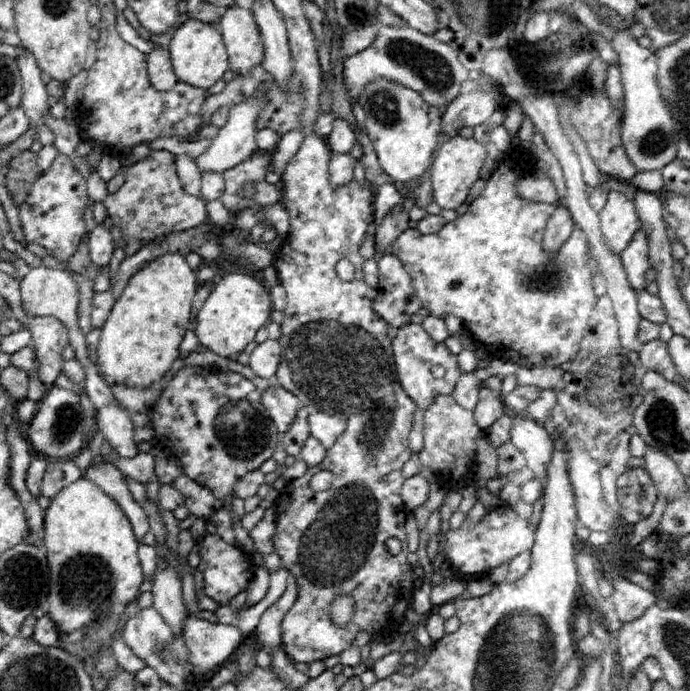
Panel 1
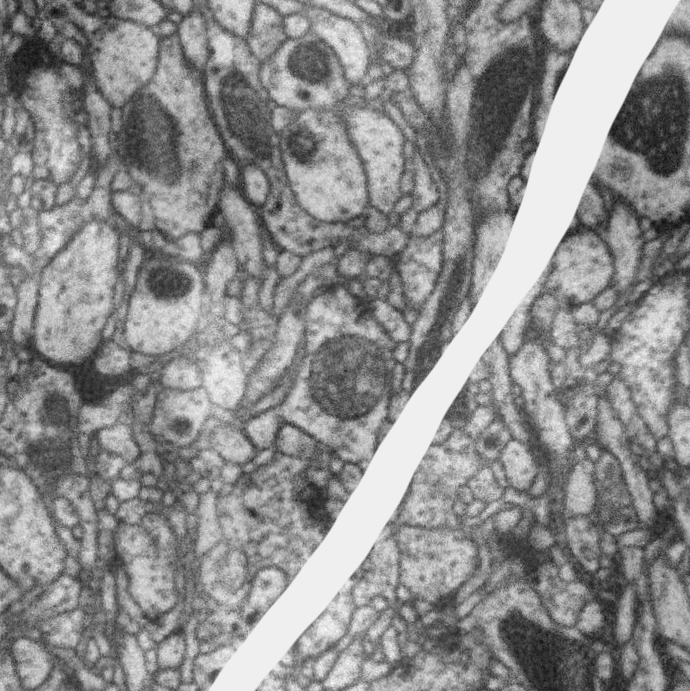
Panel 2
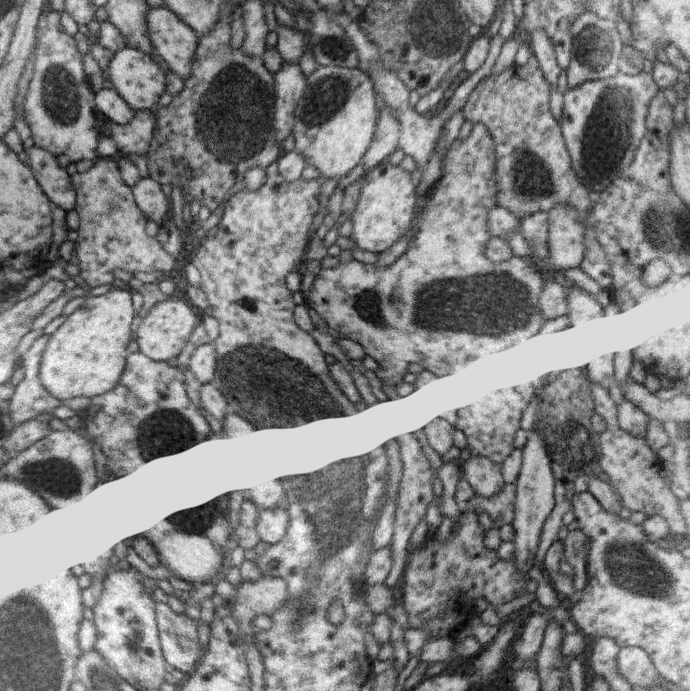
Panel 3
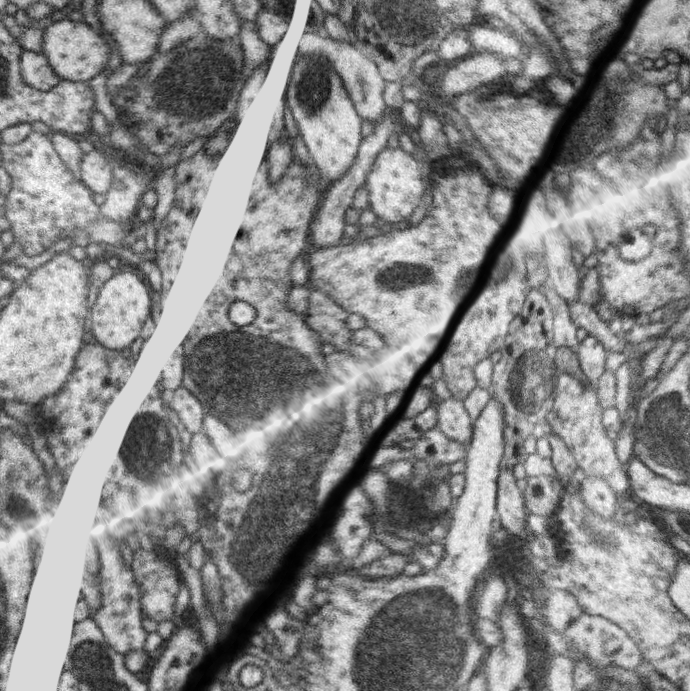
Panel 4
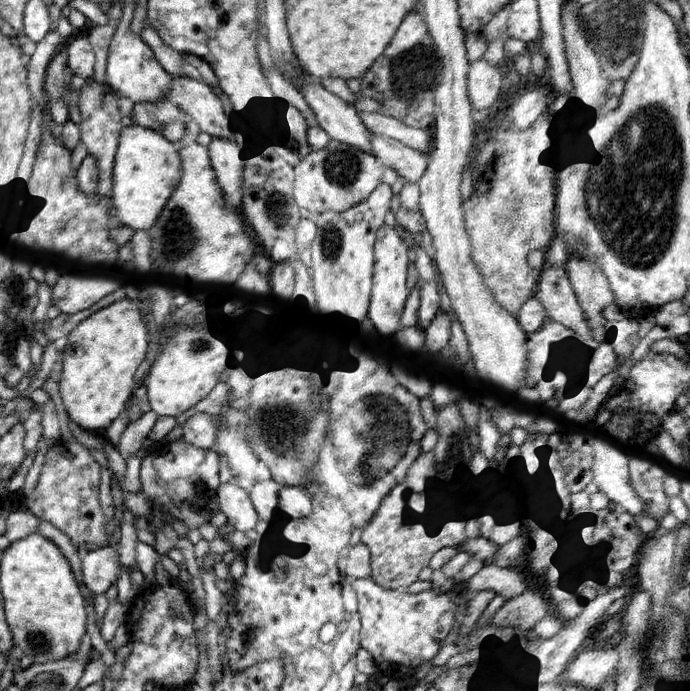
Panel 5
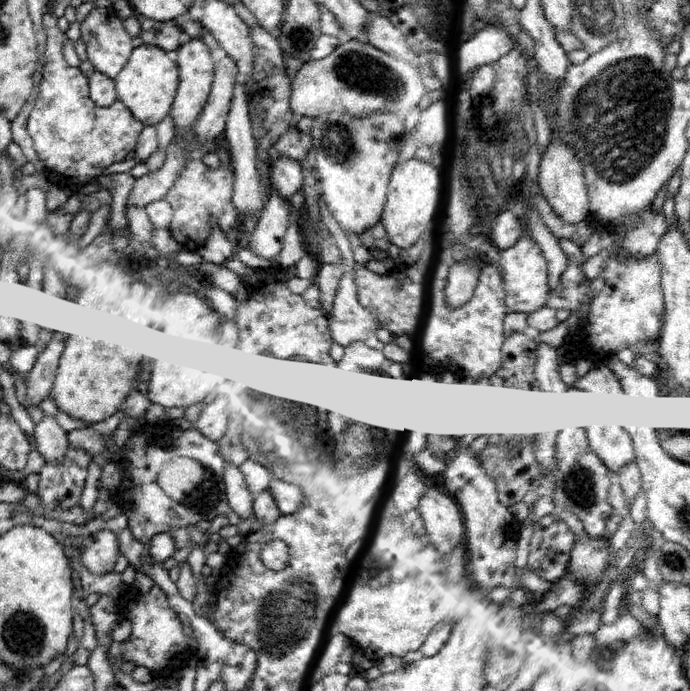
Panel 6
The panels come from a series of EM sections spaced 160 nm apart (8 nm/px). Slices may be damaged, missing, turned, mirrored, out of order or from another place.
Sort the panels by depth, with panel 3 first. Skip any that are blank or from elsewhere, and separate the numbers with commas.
3, 4, 1, 6, 5, 2

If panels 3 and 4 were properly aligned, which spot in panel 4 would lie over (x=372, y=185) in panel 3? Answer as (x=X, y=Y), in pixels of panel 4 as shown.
(x=380, y=161)

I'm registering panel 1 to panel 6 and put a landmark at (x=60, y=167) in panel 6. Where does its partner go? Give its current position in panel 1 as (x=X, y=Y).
(x=113, y=145)

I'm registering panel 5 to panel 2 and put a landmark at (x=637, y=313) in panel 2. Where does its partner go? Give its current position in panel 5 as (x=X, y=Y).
(x=618, y=394)

